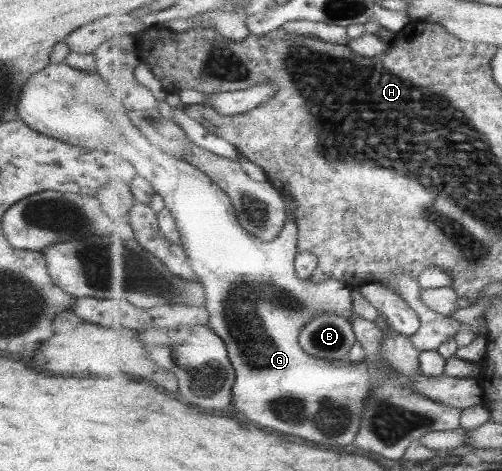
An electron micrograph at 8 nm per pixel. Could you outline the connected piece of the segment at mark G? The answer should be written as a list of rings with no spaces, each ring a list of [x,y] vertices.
[[[62,61],[62,62],[59,62],[59,63],[58,63],[58,64],[48,64],[48,65],[47,65],[47,66],[45,66],[45,67],[44,67],[44,68],[43,68],[43,69],[42,69],[42,70],[41,70],[41,71],[37,71],[37,72],[35,72],[35,73],[34,73],[34,74],[33,74],[33,75],[31,75],[31,76],[29,76],[29,77],[28,77],[28,78],[27,78],[27,81],[26,81],[26,82],[25,82],[25,83],[24,83],[24,84],[23,84],[23,87],[22,87],[22,90],[21,90],[21,91],[20,91],[20,98],[19,98],[19,101],[18,101],[18,102],[17,102],[17,107],[16,107],[16,112],[17,112],[17,115],[18,115],[18,117],[17,117],[17,119],[18,119],[18,120],[19,120],[19,121],[21,121],[21,122],[23,122],[23,123],[24,123],[24,124],[25,124],[25,125],[26,125],[26,126],[27,126],[27,127],[29,127],[29,128],[31,128],[31,129],[32,129],[32,130],[33,130],[33,131],[37,131],[37,132],[39,132],[39,133],[40,133],[40,134],[41,134],[41,135],[47,135],[47,136],[50,136],[50,137],[51,137],[51,138],[53,138],[53,139],[57,139],[57,140],[62,140],[62,142],[63,142],[63,143],[69,143],[69,144],[71,144],[71,145],[78,145],[78,146],[79,146],[79,147],[85,147],[85,148],[90,148],[90,149],[97,149],[97,150],[101,150],[101,151],[103,151],[103,150],[104,150],[104,151],[105,151],[105,153],[107,153],[107,151],[109,151],[109,153],[107,153],[107,154],[108,154],[108,160],[109,160],[109,161],[111,161],[111,163],[112,163],[112,164],[113,164],[113,166],[114,166],[114,167],[116,167],[116,168],[121,168],[121,169],[123,169],[123,170],[125,170],[125,171],[126,171],[126,172],[132,172],[132,173],[134,173],[134,174],[136,174],[136,175],[138,175],[138,176],[142,176],[142,177],[145,177],[145,179],[147,179],[147,180],[149,180],[149,181],[150,181],[150,183],[151,183],[151,184],[152,184],[152,185],[153,185],[153,188],[155,188],[155,192],[156,192],[156,194],[158,194],[158,195],[161,195],[161,197],[163,197],[163,198],[164,198],[164,201],[165,201],[165,204],[166,204],[166,209],[169,209],[169,211],[171,211],[171,213],[172,213],[172,214],[173,214],[173,215],[174,215],[174,217],[175,217],[175,221],[176,221],[176,222],[177,222],[177,223],[178,223],[178,230],[179,230],[179,231],[180,231],[180,232],[182,232],[182,239],[183,239],[183,244],[182,244],[182,246],[183,246],[183,247],[184,247],[184,248],[185,248],[185,249],[186,249],[186,252],[187,252],[187,255],[188,255],[188,256],[190,256],[190,262],[191,262],[191,267],[192,267],[192,268],[194,268],[194,270],[195,270],[195,273],[196,273],[196,274],[197,274],[197,275],[198,275],[198,276],[199,276],[199,281],[200,281],[200,282],[201,282],[201,283],[202,283],[202,284],[203,284],[203,285],[204,285],[204,286],[205,286],[205,291],[206,291],[206,296],[207,296],[207,305],[206,305],[206,307],[207,307],[207,308],[206,308],[206,309],[207,309],[207,311],[208,311],[208,313],[209,313],[209,320],[210,320],[210,322],[209,322],[209,323],[208,323],[208,325],[209,325],[209,326],[211,326],[211,327],[212,327],[212,328],[214,328],[214,330],[215,330],[215,331],[216,331],[216,332],[218,332],[218,334],[219,334],[219,335],[220,335],[220,336],[222,336],[222,338],[223,338],[223,341],[224,341],[224,342],[225,342],[225,343],[226,343],[226,346],[227,346],[227,349],[228,349],[228,354],[229,354],[229,355],[230,355],[230,356],[231,356],[231,361],[232,361],[232,365],[233,365],[233,366],[235,366],[235,371],[236,371],[236,382],[235,382],[235,385],[234,385],[234,386],[233,386],[233,395],[232,395],[232,405],[233,405],[233,407],[235,407],[235,409],[233,409],[233,410],[232,410],[232,412],[234,412],[234,413],[237,413],[237,415],[238,415],[238,416],[240,416],[240,417],[244,417],[244,418],[245,418],[245,419],[246,419],[246,420],[248,420],[248,421],[251,421],[251,422],[252,422],[252,423],[255,423],[255,425],[258,425],[258,426],[259,426],[259,427],[271,427],[271,429],[277,429],[277,431],[283,431],[283,433],[291,433],[291,435],[295,435],[295,433],[299,433],[299,437],[303,437],[303,439],[309,439],[309,441],[317,441],[317,443],[325,443],[325,445],[347,445],[347,447],[345,447],[345,449],[350,449],[350,448],[352,448],[352,447],[353,447],[353,443],[354,443],[354,441],[355,441],[355,438],[356,438],[356,437],[357,437],[357,434],[358,434],[358,431],[359,431],[359,430],[360,430],[360,427],[361,427],[361,422],[362,422],[362,415],[363,415],[363,412],[364,412],[364,409],[365,409],[365,406],[366,406],[366,399],[367,399],[367,398],[368,398],[368,397],[369,397],[369,396],[370,396],[370,392],[371,392],[371,391],[372,391],[372,389],[374,389],[374,385],[376,385],[376,383],[380,383],[380,382],[384,382],[384,381],[385,381],[385,380],[387,380],[387,379],[385,379],[385,377],[389,377],[389,378],[393,378],[393,376],[394,376],[394,377],[401,377],[401,378],[403,378],[403,382],[405,382],[405,384],[406,384],[406,385],[408,385],[408,386],[409,386],[409,387],[410,387],[410,388],[411,388],[411,389],[412,389],[412,390],[413,390],[413,391],[416,391],[416,392],[417,392],[417,393],[421,393],[421,394],[423,394],[423,395],[426,395],[426,396],[427,396],[427,397],[429,397],[429,399],[434,399],[434,400],[435,400],[435,401],[436,401],[436,402],[437,402],[437,403],[442,403],[442,404],[445,404],[445,405],[450,405],[450,406],[453,406],[453,407],[458,407],[458,408],[459,408],[459,409],[460,409],[460,410],[462,410],[462,409],[467,409],[467,407],[473,407],[473,405],[483,405],[483,403],[484,403],[484,402],[485,402],[485,395],[484,395],[484,389],[483,389],[483,388],[482,388],[482,386],[481,386],[481,384],[480,384],[480,381],[478,381],[478,380],[476,380],[476,379],[475,379],[475,378],[466,378],[466,377],[455,377],[455,376],[448,376],[448,375],[447,375],[447,374],[446,374],[446,373],[445,373],[445,374],[443,374],[443,375],[440,375],[440,376],[439,376],[439,377],[438,377],[438,378],[436,378],[436,377],[432,377],[432,378],[428,378],[428,377],[427,377],[427,376],[426,376],[426,375],[425,375],[425,374],[423,374],[423,373],[422,373],[422,372],[421,372],[421,374],[417,374],[417,375],[414,375],[414,376],[413,376],[413,377],[412,377],[412,378],[411,378],[411,379],[405,379],[405,377],[402,377],[402,375],[401,375],[401,374],[400,374],[400,373],[399,373],[399,372],[396,372],[396,370],[394,370],[394,369],[392,369],[392,368],[391,368],[391,367],[390,367],[390,366],[389,366],[389,365],[388,365],[388,366],[385,366],[385,365],[384,365],[384,364],[383,364],[383,365],[382,365],[382,364],[381,364],[381,363],[380,363],[380,362],[379,362],[379,363],[378,363],[378,364],[376,364],[376,363],[374,363],[374,362],[372,362],[372,361],[370,361],[370,362],[369,362],[369,363],[368,363],[368,362],[367,362],[367,361],[366,361],[366,359],[363,359],[363,361],[361,361],[361,363],[357,363],[357,361],[351,361],[351,359],[350,359],[350,358],[349,358],[349,356],[348,356],[348,355],[347,355],[347,356],[346,356],[346,355],[345,355],[345,357],[343,357],[343,359],[321,359],[321,358],[318,358],[318,357],[315,357],[315,356],[314,356],[314,355],[311,355],[311,354],[310,354],[310,353],[307,353],[307,352],[306,352],[306,351],[305,351],[305,350],[304,350],[304,349],[303,349],[303,348],[302,348],[302,344],[301,344],[301,343],[300,343],[300,335],[301,335],[301,333],[302,333],[302,329],[303,329],[303,328],[304,328],[304,327],[305,327],[305,326],[306,326],[306,325],[307,325],[307,324],[308,324],[308,323],[309,323],[309,322],[311,322],[311,321],[312,321],[312,320],[313,320],[313,319],[315,319],[315,317],[319,317],[319,315],[329,315],[329,313],[331,313],[331,315],[339,315],[339,316],[342,316],[342,317],[345,317],[345,319],[347,319],[347,320],[349,320],[349,321],[351,321],[351,319],[355,319],[355,317],[359,317],[359,316],[358,316],[358,315],[356,315],[356,314],[355,314],[355,313],[354,313],[354,312],[353,312],[353,299],[351,299],[351,291],[352,291],[352,290],[353,290],[353,287],[349,287],[349,286],[348,286],[348,285],[347,285],[347,284],[346,284],[346,283],[343,283],[343,282],[342,282],[342,281],[339,281],[339,280],[338,280],[338,279],[335,279],[335,278],[331,278],[331,277],[330,277],[330,278],[329,278],[329,279],[328,279],[328,280],[327,280],[327,281],[318,281],[318,280],[313,280],[313,279],[311,279],[311,278],[308,278],[308,279],[303,279],[303,278],[302,278],[302,276],[299,276],[299,275],[298,275],[298,272],[297,272],[297,271],[296,271],[296,269],[295,269],[295,264],[294,264],[294,263],[295,263],[295,259],[296,259],[296,255],[297,255],[297,254],[298,254],[298,253],[299,253],[299,251],[298,251],[298,240],[299,240],[299,234],[298,234],[298,224],[297,224],[297,223],[296,223],[296,221],[295,221],[295,220],[294,220],[294,219],[293,219],[293,218],[291,218],[291,217],[290,217],[290,214],[291,214],[291,211],[293,211],[293,209],[294,209],[294,208],[295,208],[295,205],[294,205],[294,203],[293,203],[293,202],[290,202],[290,201],[289,201],[289,199],[287,199],[287,197],[286,197],[286,196],[283,196],[283,195],[282,195],[282,197],[283,197],[283,203],[285,203],[285,213],[287,213],[287,214],[288,214],[288,215],[289,215],[289,217],[288,217],[288,218],[287,218],[287,219],[286,219],[286,220],[285,220],[285,225],[283,225],[283,229],[281,229],[281,233],[279,233],[279,235],[277,235],[277,237],[275,237],[275,239],[273,239],[273,241],[271,241],[271,242],[267,242],[267,241],[265,241],[265,240],[261,240],[261,239],[259,239],[259,237],[257,237],[257,236],[255,236],[255,235],[253,235],[253,234],[252,234],[252,233],[251,233],[251,232],[250,232],[250,231],[247,231],[247,230],[246,230],[246,228],[245,228],[245,227],[243,227],[243,226],[242,226],[242,224],[241,224],[241,223],[239,223],[239,220],[238,220],[238,213],[236,213],[236,212],[235,212],[235,207],[234,207],[234,201],[233,201],[233,200],[231,200],[231,197],[229,197],[229,196],[227,196],[227,193],[226,193],[226,192],[225,192],[225,191],[224,191],[224,190],[223,190],[223,189],[222,189],[222,188],[221,188],[221,187],[220,187],[220,186],[219,186],[219,184],[217,184],[217,183],[216,183],[216,181],[215,181],[215,180],[213,180],[213,179],[211,179],[211,177],[210,177],[210,176],[209,176],[209,175],[206,175],[206,172],[204,172],[204,171],[201,171],[201,170],[200,170],[200,169],[199,169],[199,168],[198,168],[198,167],[195,167],[195,164],[192,164],[192,163],[188,163],[188,162],[186,162],[186,160],[180,160],[180,159],[179,159],[179,158],[178,158],[178,157],[175,157],[175,156],[172,156],[172,155],[169,155],[169,154],[164,154],[164,153],[163,153],[163,151],[161,151],[161,150],[160,150],[160,149],[159,149],[159,148],[158,148],[158,147],[157,147],[157,146],[156,146],[156,145],[155,145],[155,144],[154,144],[154,143],[151,143],[151,140],[150,140],[150,139],[147,139],[147,136],[146,136],[146,135],[143,135],[143,132],[142,132],[142,131],[141,131],[141,130],[140,130],[140,129],[139,129],[139,128],[138,128],[138,127],[137,127],[137,126],[136,126],[136,125],[135,125],[135,124],[134,124],[134,123],[133,123],[133,122],[132,122],[132,121],[131,121],[131,118],[130,118],[130,116],[129,116],[129,115],[128,115],[128,113],[127,113],[127,110],[126,110],[126,106],[125,106],[125,104],[124,104],[124,102],[123,102],[123,101],[124,101],[124,97],[122,97],[122,102],[118,102],[118,101],[117,101],[117,100],[116,100],[116,99],[115,99],[115,96],[114,96],[114,95],[111,95],[111,94],[110,94],[110,93],[109,93],[109,90],[108,90],[108,87],[107,87],[107,84],[106,84],[106,81],[105,81],[105,80],[104,80],[104,79],[103,79],[103,78],[102,78],[102,77],[101,77],[101,76],[100,76],[100,75],[99,75],[99,74],[97,74],[97,73],[96,73],[96,72],[93,72],[93,73],[87,73],[87,72],[84,72],[84,71],[79,71],[79,70],[76,70],[76,69],[75,69],[75,68],[72,68],[72,67],[69,67],[69,66],[68,66],[68,65],[67,65],[67,64],[65,64],[65,63],[64,63],[64,62],[63,62],[63,61]]]

